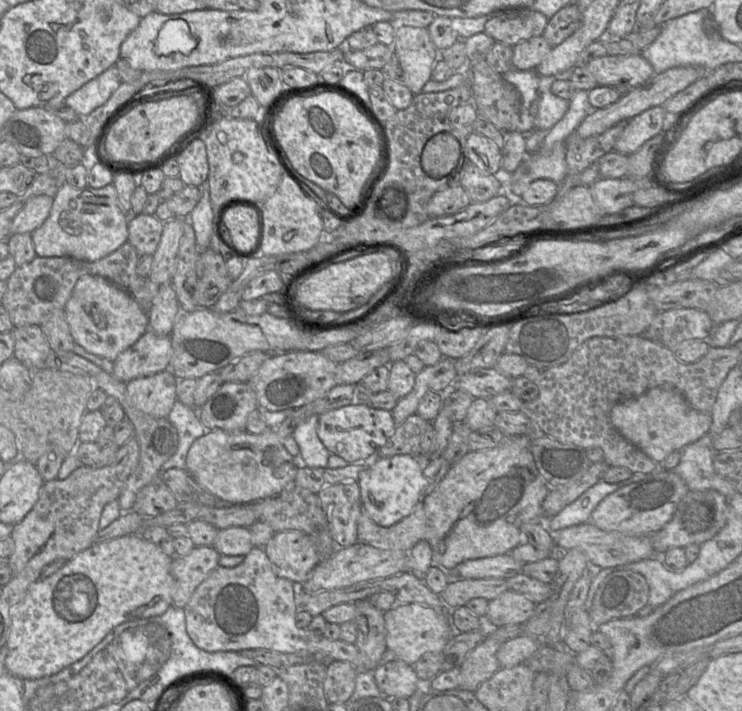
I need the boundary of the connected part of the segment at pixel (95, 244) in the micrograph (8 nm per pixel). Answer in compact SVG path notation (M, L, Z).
M64 183L53 198L49 216L40 227L31 233L36 256L72 257L95 262L113 253L128 241L128 220L129 214L121 209L117 191L112 183L99 189L89 186L76 188Z

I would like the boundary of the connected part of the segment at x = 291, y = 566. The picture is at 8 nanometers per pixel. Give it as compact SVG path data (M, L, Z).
M299 530L276 532L263 548L276 572L296 585L305 582L313 569L320 563L312 538Z

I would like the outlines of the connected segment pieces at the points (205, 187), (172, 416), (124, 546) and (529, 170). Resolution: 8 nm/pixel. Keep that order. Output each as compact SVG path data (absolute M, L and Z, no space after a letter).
M208 178L198 188L201 191L201 198L189 214L188 221L193 226L197 246L200 250L206 250L210 246L214 219L214 207L210 200Z
M176 400L167 419L177 429L179 445L177 452L161 467L161 475L167 469L179 468L186 470L186 457L192 443L203 436L207 429L198 417L194 407L189 407Z
M135 533L104 542L94 543L91 547L68 560L63 567L53 575L46 578L40 578L30 585L25 597L11 613L11 626L6 642L8 654L5 659L5 667L7 671L11 675L21 679L40 679L52 676L81 660L89 651L100 643L108 633L120 624L164 614L168 608L172 606L174 586L174 577L171 573L172 562L173 557L164 553L159 546L145 540L139 533Z
M577 90L569 100L569 107L565 115L549 131L546 132L545 138L539 149L528 154L521 162L517 169L510 174L510 193L513 197L520 197L527 187L535 180L548 179L561 184L568 175L568 166L566 162L566 139L572 134L580 123L595 110L588 98L588 92Z

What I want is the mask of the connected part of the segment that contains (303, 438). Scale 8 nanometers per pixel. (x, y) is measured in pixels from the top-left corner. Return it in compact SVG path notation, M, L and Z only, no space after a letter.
M312 415L296 427L293 436L300 448L302 465L326 468L331 453L319 439L318 421L319 415Z

